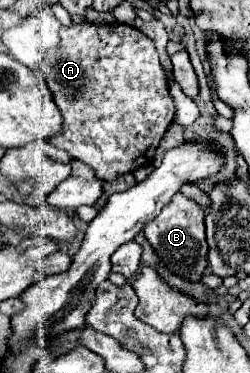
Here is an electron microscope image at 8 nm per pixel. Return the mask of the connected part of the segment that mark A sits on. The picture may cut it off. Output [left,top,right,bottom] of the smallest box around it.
[36,24,174,182]

